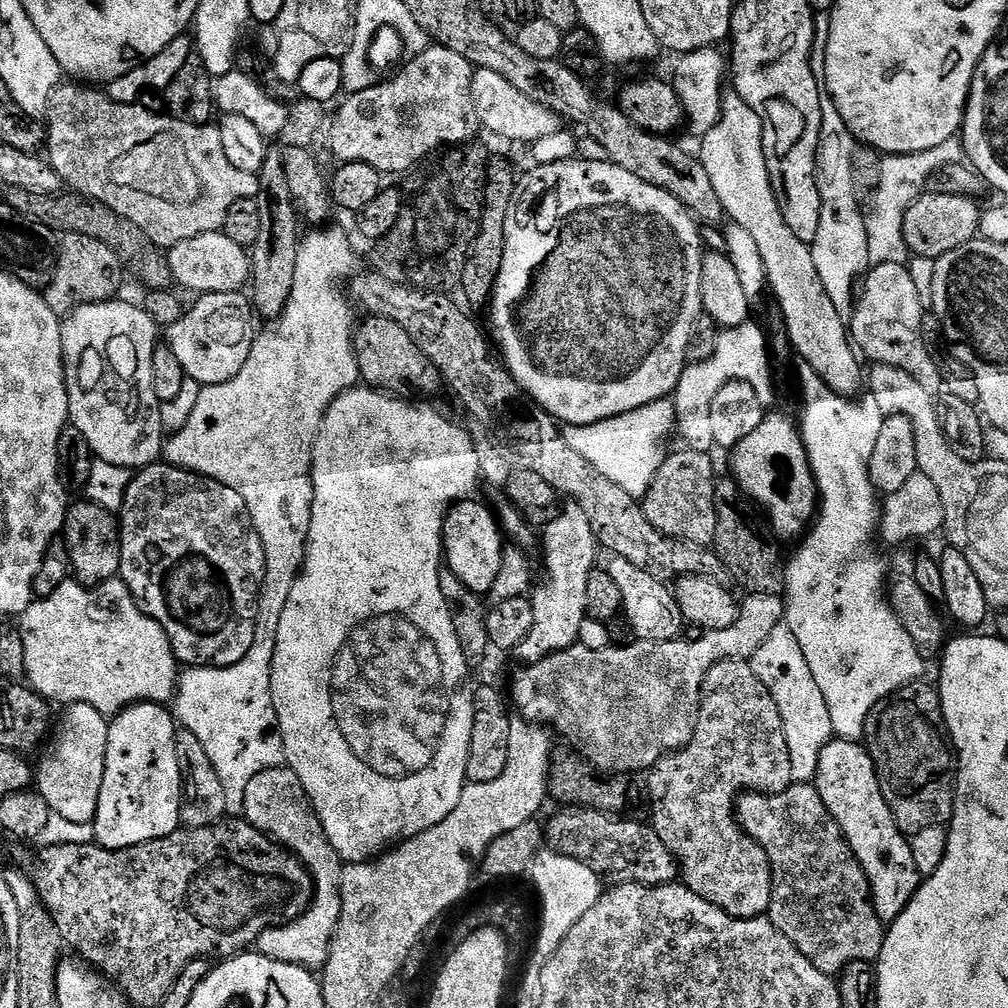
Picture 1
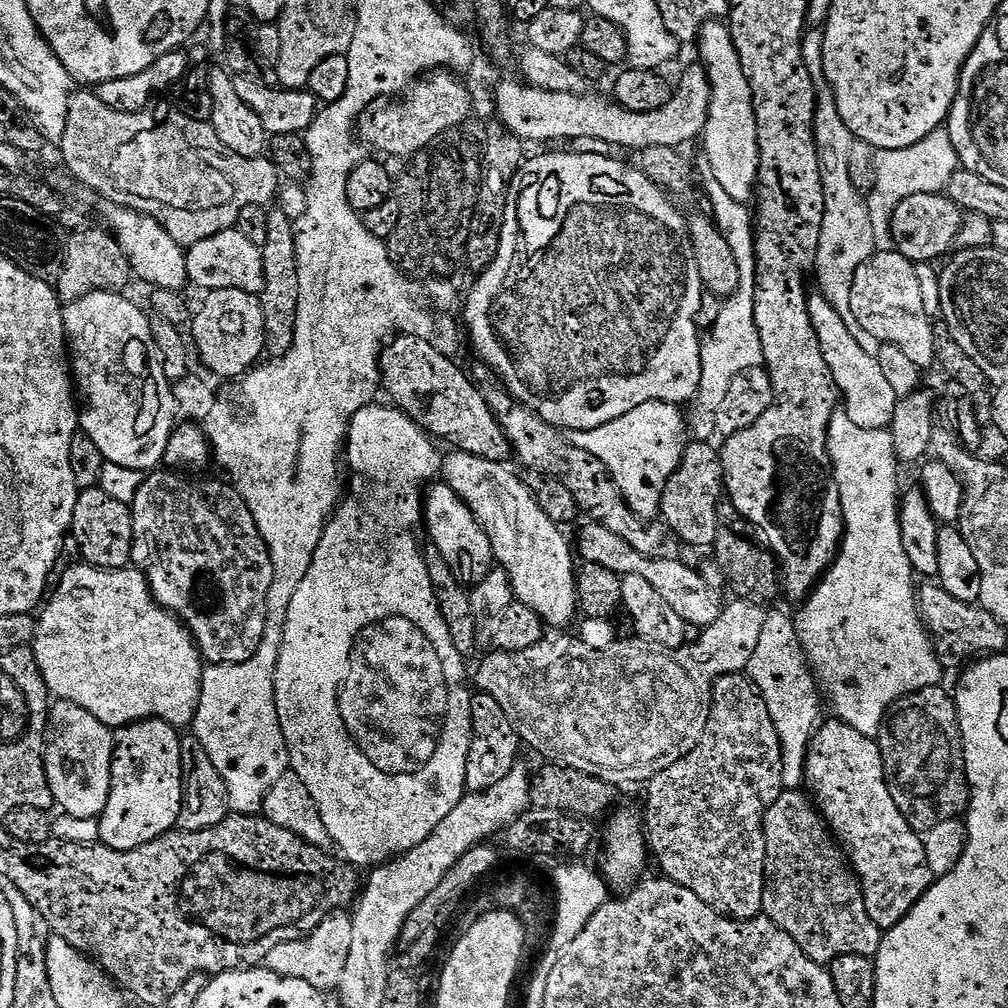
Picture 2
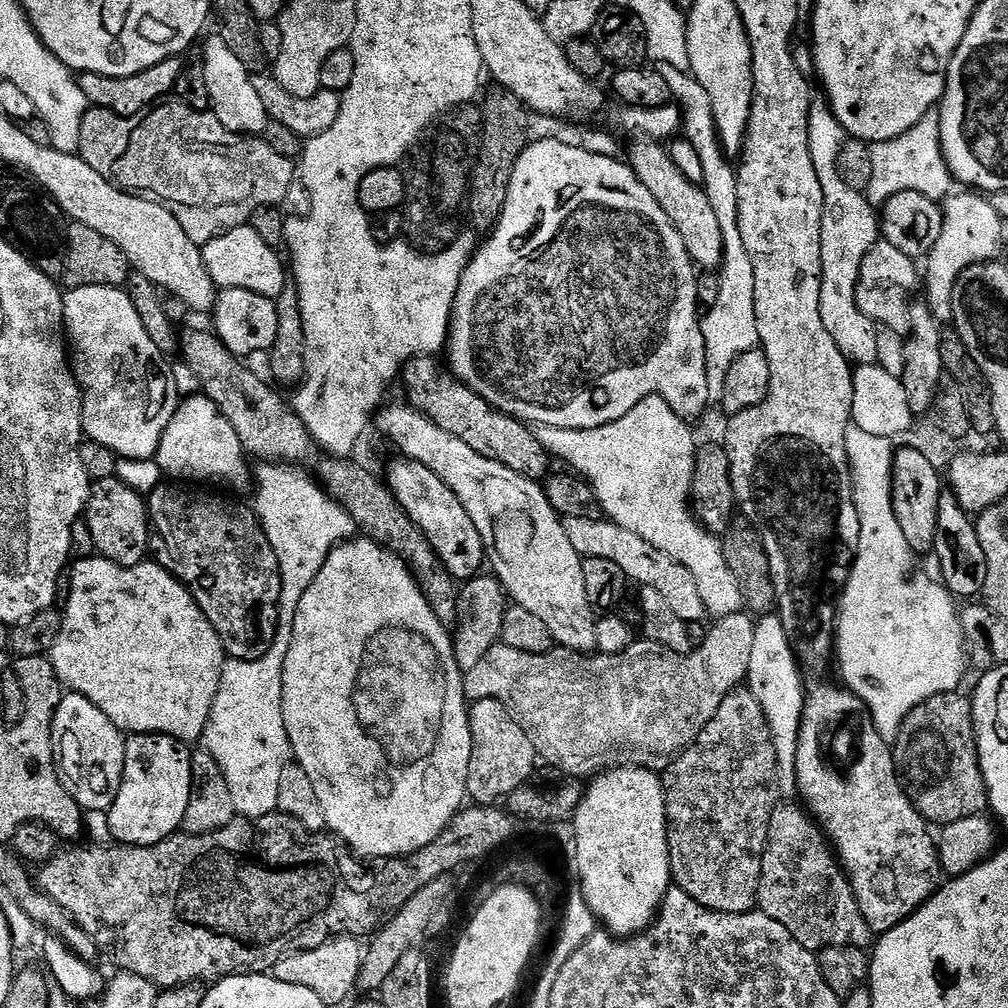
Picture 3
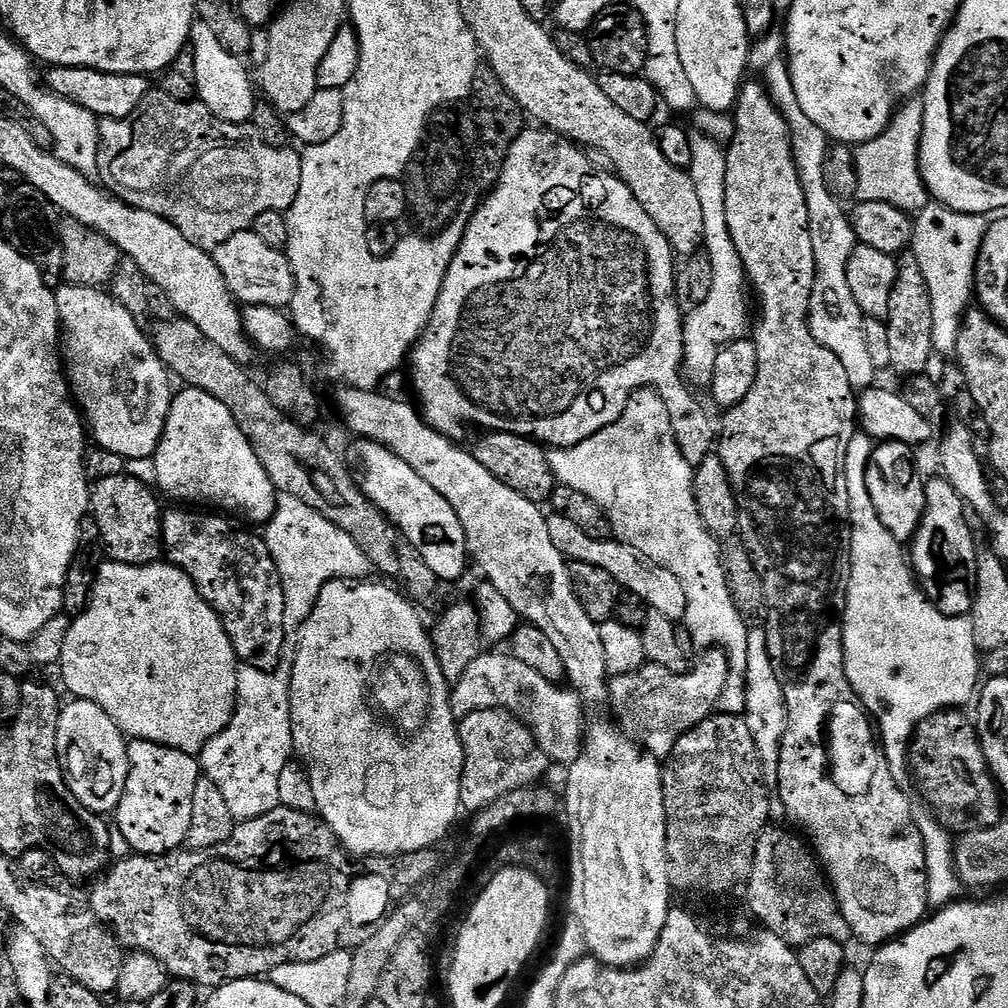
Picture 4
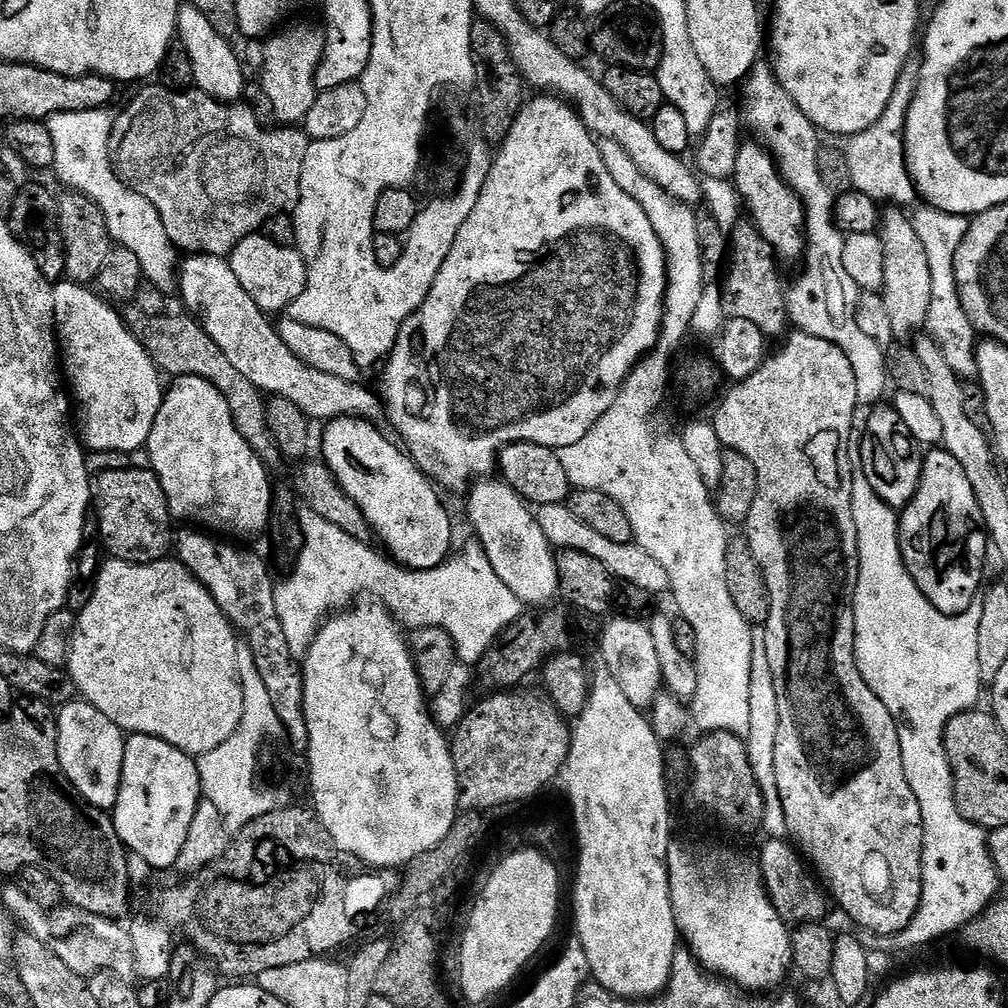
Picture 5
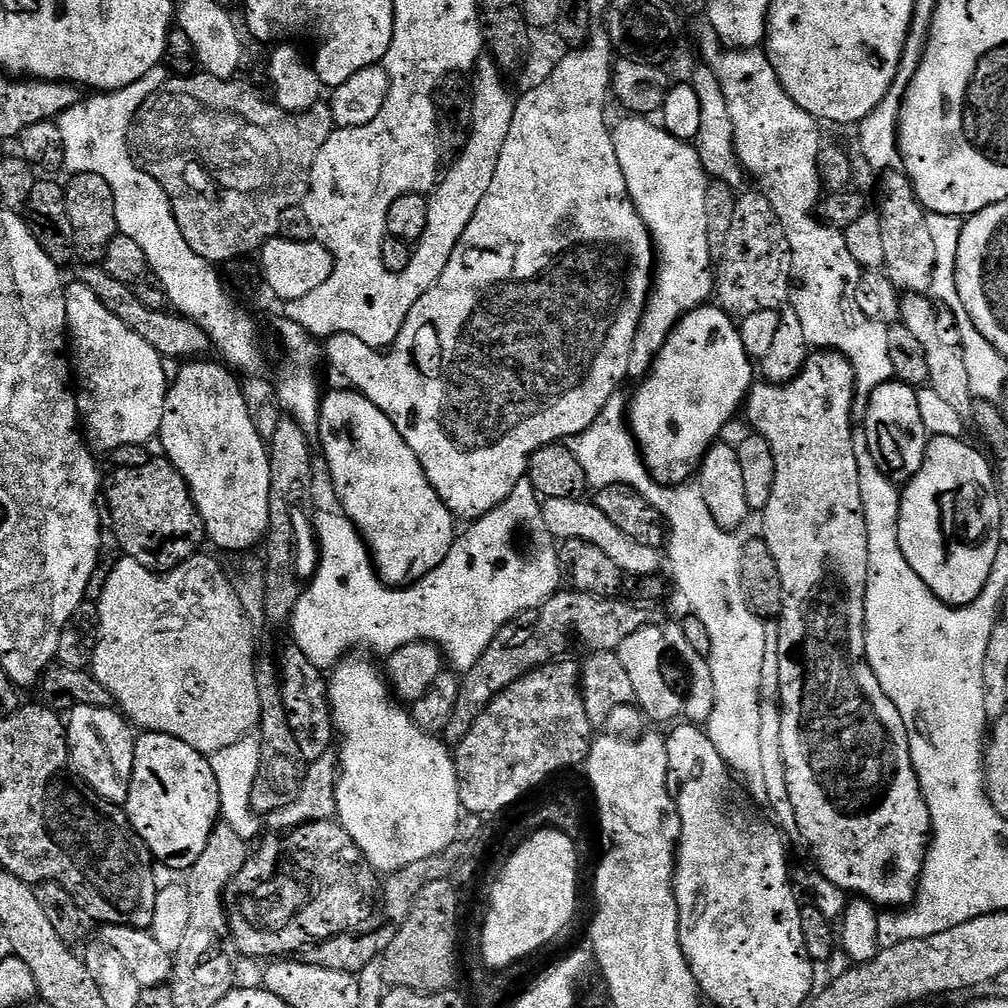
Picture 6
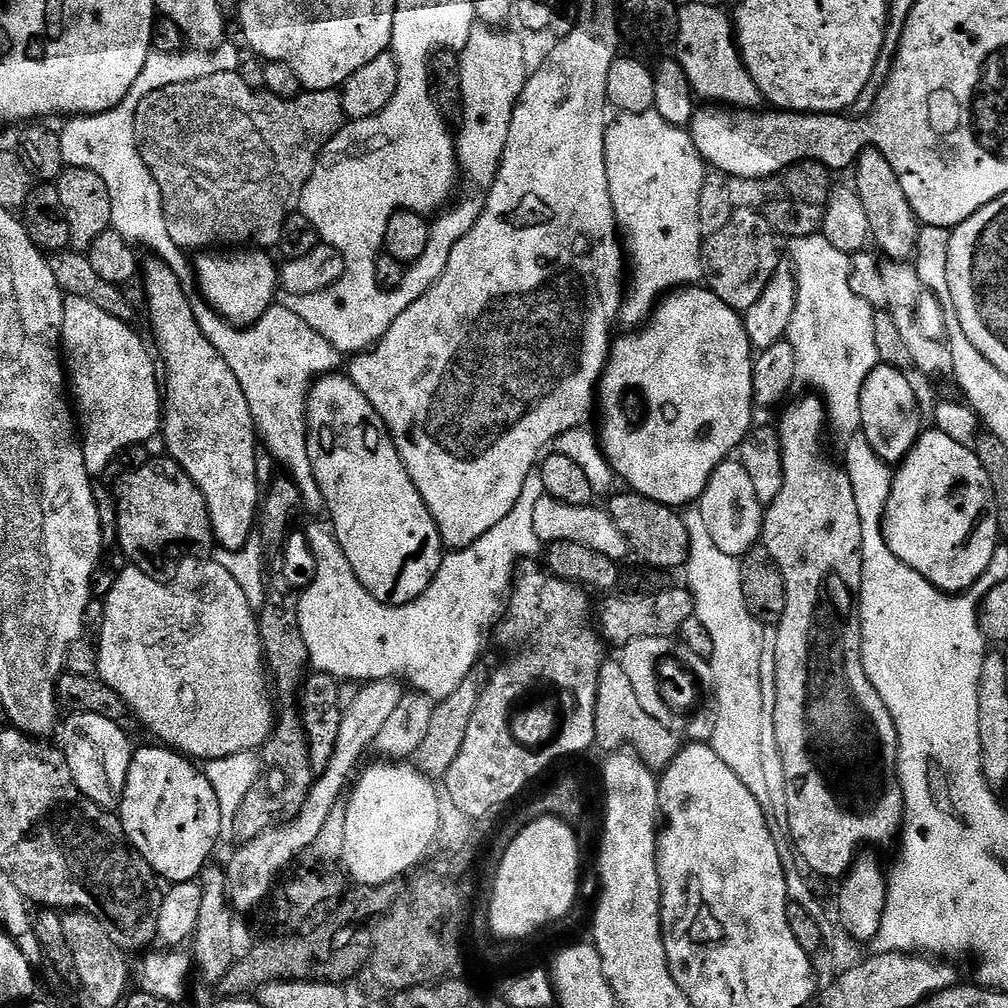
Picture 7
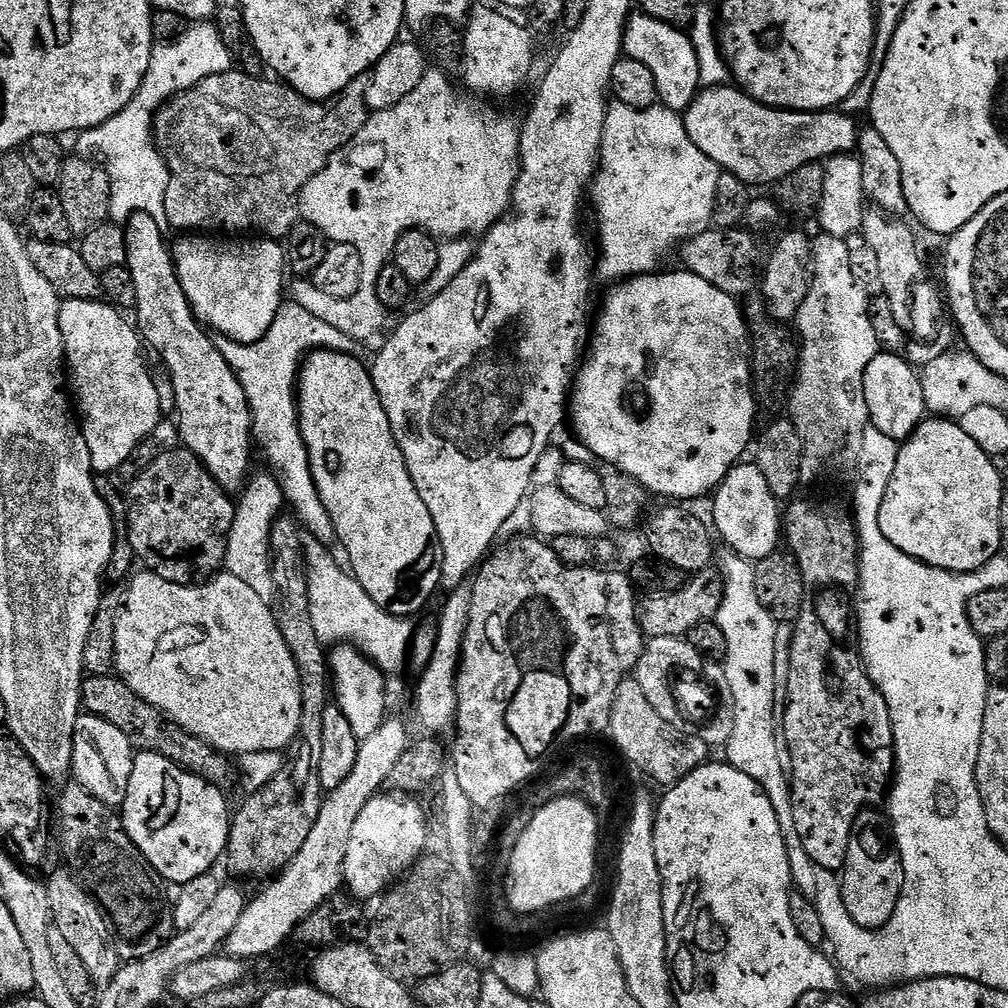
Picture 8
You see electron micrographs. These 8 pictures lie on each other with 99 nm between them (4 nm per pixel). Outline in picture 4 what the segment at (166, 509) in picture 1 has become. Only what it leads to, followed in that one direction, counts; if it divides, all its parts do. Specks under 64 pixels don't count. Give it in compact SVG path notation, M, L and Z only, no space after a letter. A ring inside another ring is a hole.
M172 506L162 516L162 548L168 551L167 563L175 564L191 578L200 596L217 614L230 638L233 650L241 661L252 666L272 666L284 648L284 587L274 558L263 535L247 532L235 524L235 519L212 510L191 512L188 506Z

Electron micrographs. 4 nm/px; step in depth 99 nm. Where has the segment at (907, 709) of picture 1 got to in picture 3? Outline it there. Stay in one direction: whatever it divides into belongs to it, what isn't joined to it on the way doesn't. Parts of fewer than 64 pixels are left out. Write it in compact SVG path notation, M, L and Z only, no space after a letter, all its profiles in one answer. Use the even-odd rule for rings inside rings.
M938 694L910 710L906 719L900 721L900 733L894 738L895 771L902 777L916 811L937 826L953 824L962 818L984 816L989 811L988 787L980 773L980 761L976 759L976 741L969 733L968 736L964 733L964 720L959 712L959 706L952 701L949 694Z

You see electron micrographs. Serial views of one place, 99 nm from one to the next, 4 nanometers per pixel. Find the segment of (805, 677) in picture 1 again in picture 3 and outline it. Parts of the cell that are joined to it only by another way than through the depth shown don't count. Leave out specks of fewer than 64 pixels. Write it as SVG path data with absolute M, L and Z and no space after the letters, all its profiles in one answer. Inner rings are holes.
M764 614L755 621L754 650L750 650L750 666L746 677L746 687L754 694L758 706L766 714L768 729L772 732L772 741L776 751L776 771L780 782L780 794L784 798L797 795L796 755L800 723L804 713L806 680L801 673L801 661L791 648L792 636L784 629L776 614Z

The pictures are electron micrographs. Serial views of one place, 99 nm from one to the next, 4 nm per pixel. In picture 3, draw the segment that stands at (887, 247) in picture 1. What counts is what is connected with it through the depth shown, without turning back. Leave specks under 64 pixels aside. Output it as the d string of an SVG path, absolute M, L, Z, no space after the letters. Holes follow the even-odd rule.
M933 110L927 112L906 134L893 140L878 142L871 145L874 175L870 178L870 186L866 193L873 206L882 206L894 194L903 192L917 192L926 198L943 202L953 195L954 177L944 161L944 147L940 141L940 113Z

